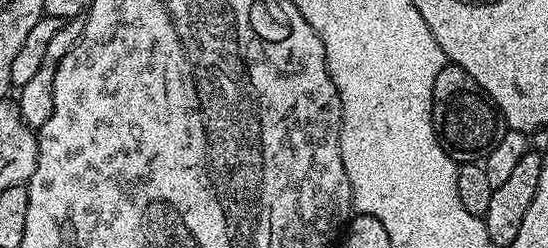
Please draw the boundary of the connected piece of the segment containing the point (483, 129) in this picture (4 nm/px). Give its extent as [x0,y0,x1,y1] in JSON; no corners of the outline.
[431,63,501,164]

